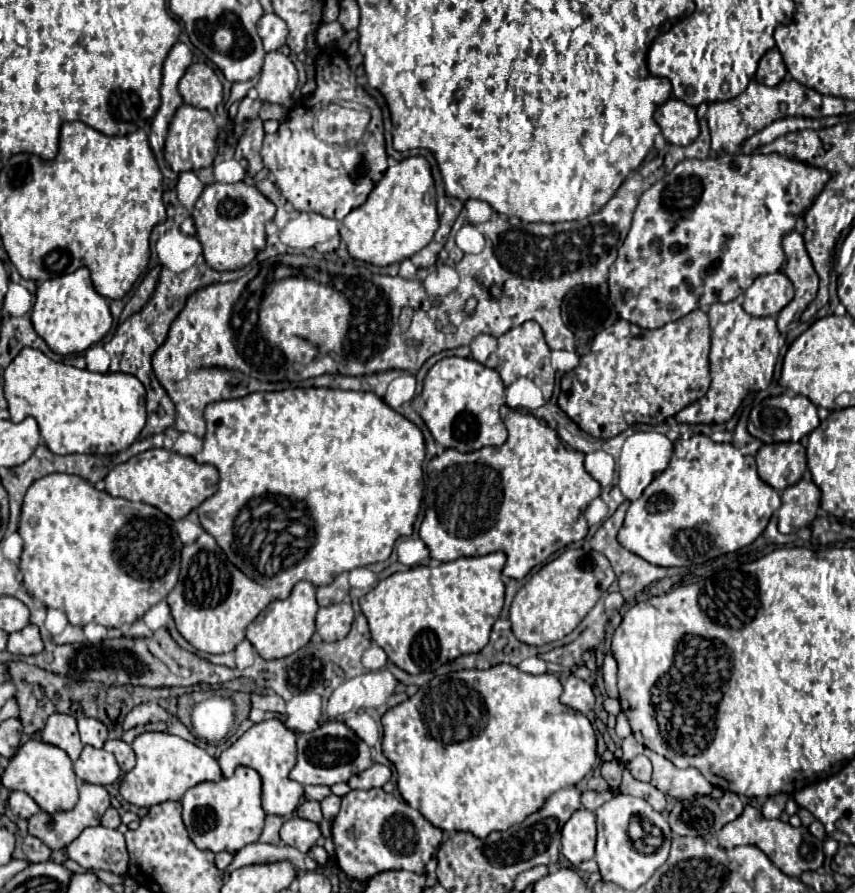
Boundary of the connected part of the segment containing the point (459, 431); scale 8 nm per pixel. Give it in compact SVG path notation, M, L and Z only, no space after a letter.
M445 357L429 369L421 397L425 407L419 415L445 449L471 453L483 447L501 447L507 441L507 429L499 417L499 409L505 405L505 385L495 369L475 359Z

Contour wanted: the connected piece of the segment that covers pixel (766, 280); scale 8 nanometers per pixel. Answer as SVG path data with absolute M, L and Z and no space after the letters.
M783 273L761 275L743 295L743 309L753 317L777 315L793 299L793 285Z

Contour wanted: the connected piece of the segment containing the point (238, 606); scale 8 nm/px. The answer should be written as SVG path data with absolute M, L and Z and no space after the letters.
M203 533L181 551L181 573L175 591L167 595L177 631L197 651L219 655L233 651L245 639L245 627L273 601L271 593L247 579L223 553L217 541Z

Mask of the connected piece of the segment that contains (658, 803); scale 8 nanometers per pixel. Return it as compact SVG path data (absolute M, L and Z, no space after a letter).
M651 787L651 793L649 793L649 805L655 809L655 811L659 811L659 813L663 813L665 811L665 805L667 805L667 799L665 799L665 795L661 793L661 791L657 791L655 787Z

